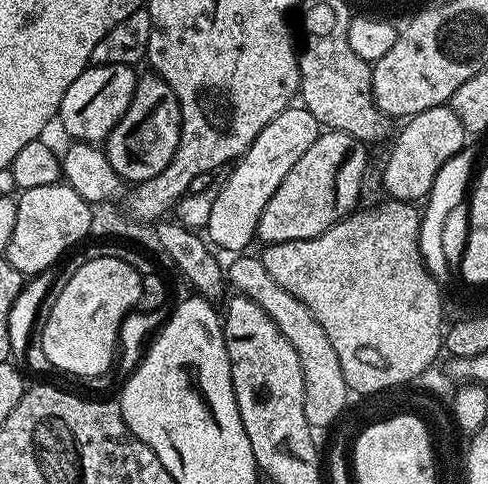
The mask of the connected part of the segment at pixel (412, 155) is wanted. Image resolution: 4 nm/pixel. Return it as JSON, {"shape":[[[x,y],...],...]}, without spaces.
{"shape":[[[450,105],[425,109],[410,116],[402,124],[399,136],[387,155],[387,164],[383,167],[383,187],[390,198],[406,203],[426,200],[433,189],[433,181],[445,161],[461,150],[469,139],[469,132],[461,125],[461,117]]]}

